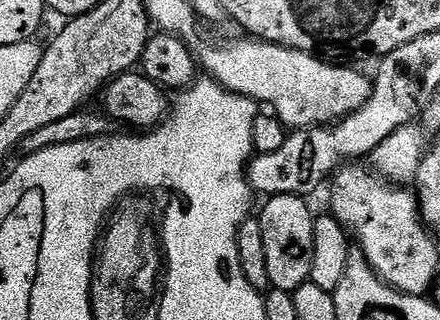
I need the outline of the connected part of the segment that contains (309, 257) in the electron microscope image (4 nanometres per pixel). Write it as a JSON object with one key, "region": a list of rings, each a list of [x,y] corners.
{"region":[[[271,196],[264,201],[265,209],[259,213],[261,229],[263,230],[263,250],[267,250],[267,274],[269,283],[279,290],[293,292],[299,286],[310,283],[309,275],[313,269],[313,222],[315,212],[305,205],[306,201],[299,196]]]}

